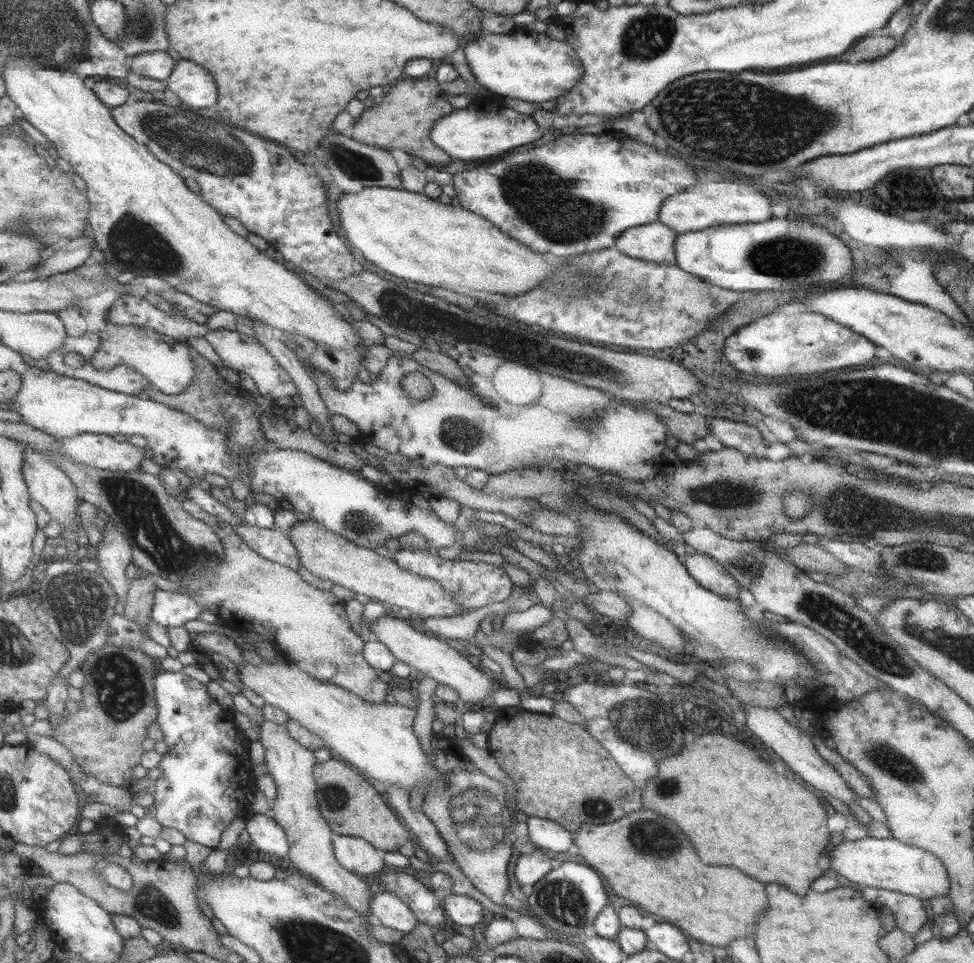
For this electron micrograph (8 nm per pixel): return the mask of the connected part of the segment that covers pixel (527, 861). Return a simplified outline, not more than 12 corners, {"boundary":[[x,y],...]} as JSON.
{"boundary":[[546,852],[518,860],[516,875],[530,891],[556,868]]}

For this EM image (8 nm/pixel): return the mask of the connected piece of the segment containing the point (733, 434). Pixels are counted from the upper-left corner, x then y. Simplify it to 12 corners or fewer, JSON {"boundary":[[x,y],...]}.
{"boundary":[[722,417],[709,434],[745,456],[766,457],[758,427]]}

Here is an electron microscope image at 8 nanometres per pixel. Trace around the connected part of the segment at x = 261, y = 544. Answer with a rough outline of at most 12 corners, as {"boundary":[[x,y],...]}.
{"boundary":[[235,525],[262,556],[300,570],[301,554],[288,532]]}

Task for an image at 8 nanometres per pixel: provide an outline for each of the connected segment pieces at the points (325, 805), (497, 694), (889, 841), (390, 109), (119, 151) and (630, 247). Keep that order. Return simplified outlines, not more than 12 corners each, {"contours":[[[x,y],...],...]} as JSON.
{"contours":[[[337,757],[315,773],[338,834],[384,853],[415,840],[357,767]],[[404,618],[370,631],[398,660],[459,690],[463,707],[494,698],[501,710],[525,694],[495,680],[461,647]],[[868,836],[830,852],[855,887],[947,895],[939,858]],[[408,77],[353,137],[450,164],[431,133],[456,108],[434,77]],[[10,58],[108,264],[366,355],[82,75]],[[660,221],[627,228],[614,246],[674,266],[677,232]]]}

